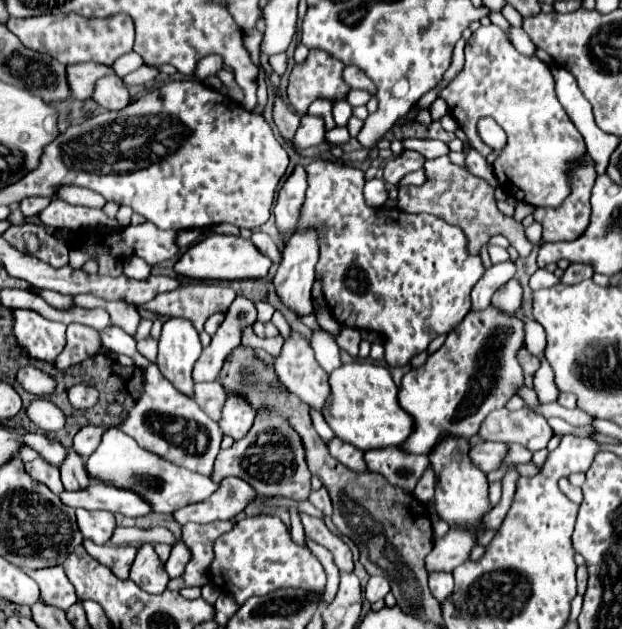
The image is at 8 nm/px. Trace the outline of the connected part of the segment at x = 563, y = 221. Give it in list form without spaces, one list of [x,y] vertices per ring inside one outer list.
[[[586,155],[584,165],[570,175],[572,193],[556,209],[538,207],[534,219],[542,223],[544,241],[574,241],[590,225],[590,191],[594,187],[594,161]]]

